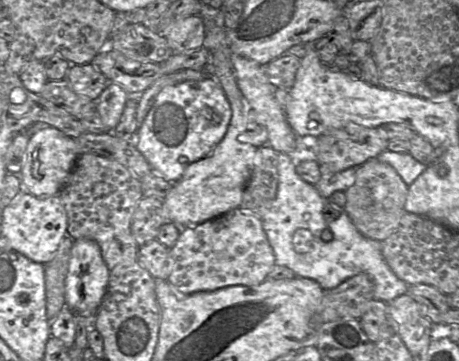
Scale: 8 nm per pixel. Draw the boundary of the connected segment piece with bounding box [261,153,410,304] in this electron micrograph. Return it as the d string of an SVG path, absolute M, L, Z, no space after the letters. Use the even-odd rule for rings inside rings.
M278 153L277 194L266 215L261 217L263 229L274 252L275 264L290 268L297 277L316 281L324 290L336 288L348 278L366 273L373 281L374 299L388 304L396 297L406 294L410 285L399 279L389 268L382 255L381 242L363 236L345 211L336 220L326 220L323 209L327 200L320 195L315 185L307 183L299 176L296 166L296 162L288 154Z

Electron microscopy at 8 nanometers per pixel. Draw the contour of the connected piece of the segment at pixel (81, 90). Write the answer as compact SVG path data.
M93 64L71 65L66 79L79 95L96 101L108 85L107 77Z

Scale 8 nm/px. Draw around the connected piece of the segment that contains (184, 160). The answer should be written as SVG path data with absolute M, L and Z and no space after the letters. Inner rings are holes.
M215 77L168 85L159 92L138 128L135 146L152 171L174 183L190 164L208 156L223 140L231 117L230 103Z

